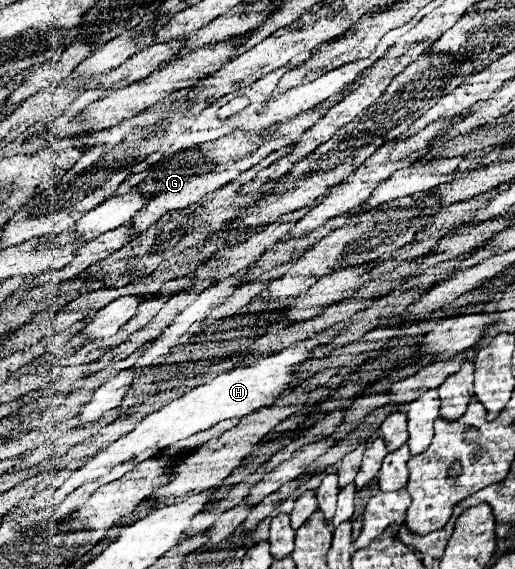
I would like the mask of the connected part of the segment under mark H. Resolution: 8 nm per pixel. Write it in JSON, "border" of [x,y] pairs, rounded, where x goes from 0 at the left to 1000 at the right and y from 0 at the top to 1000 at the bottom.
{"border":[[[650,569],[627,583],[619,583],[616,591],[577,601],[553,615],[546,615],[542,622],[530,622],[491,643],[460,643],[449,654],[425,657],[417,664],[410,664],[406,671],[379,678],[375,685],[367,685],[363,692],[355,692],[351,699],[320,710],[313,721],[293,724],[289,731],[282,731],[262,756],[254,756],[250,763],[235,766],[231,773],[216,777],[208,787],[192,791],[181,805],[169,808],[165,819],[157,819],[153,826],[138,830],[138,840],[130,840],[118,858],[107,861],[107,868],[99,872],[99,879],[91,879],[91,868],[68,868],[56,879],[45,879],[41,886],[33,886],[33,924],[37,928],[56,928],[68,924],[80,914],[103,910],[103,914],[122,914],[126,907],[134,907],[138,900],[146,900],[157,886],[165,886],[173,875],[173,865],[184,865],[192,854],[212,851],[227,840],[235,840],[243,833],[243,826],[262,822],[270,812],[301,801],[305,794],[313,794],[317,787],[324,787],[313,777],[348,777],[371,763],[383,763],[390,756],[402,756],[410,749],[417,749],[429,738],[441,735],[468,735],[499,717],[511,714],[526,714],[530,703],[553,689],[561,689],[561,675],[573,668],[565,657],[577,650],[581,636],[600,629],[600,619],[616,608],[616,605],[631,605],[639,601],[639,594],[647,594],[670,569]]]}

